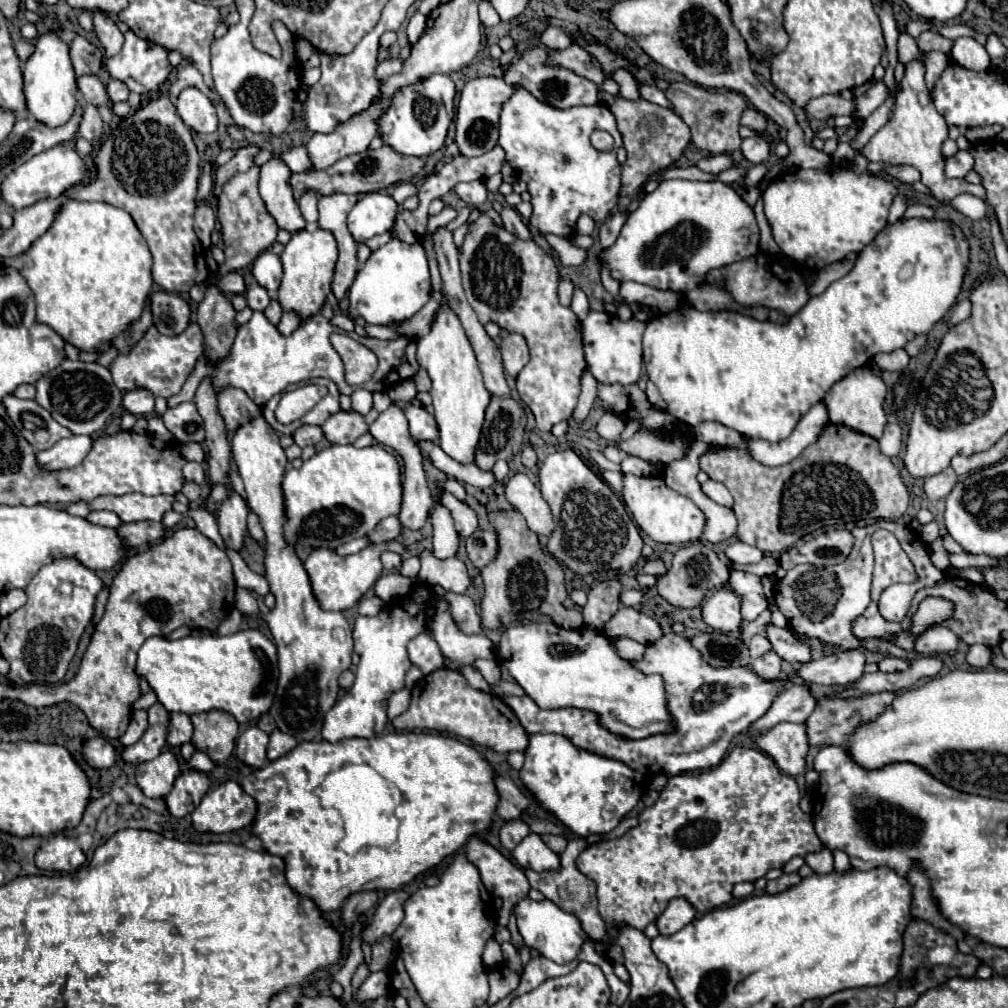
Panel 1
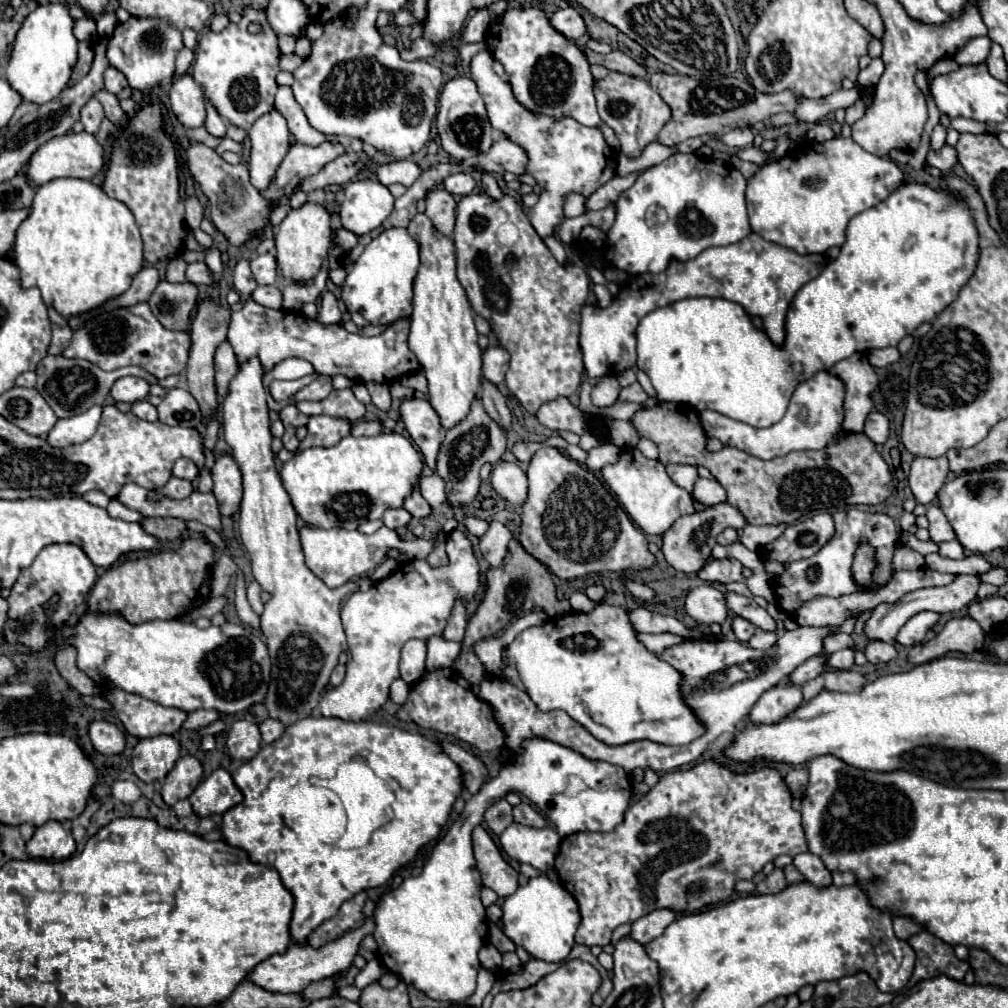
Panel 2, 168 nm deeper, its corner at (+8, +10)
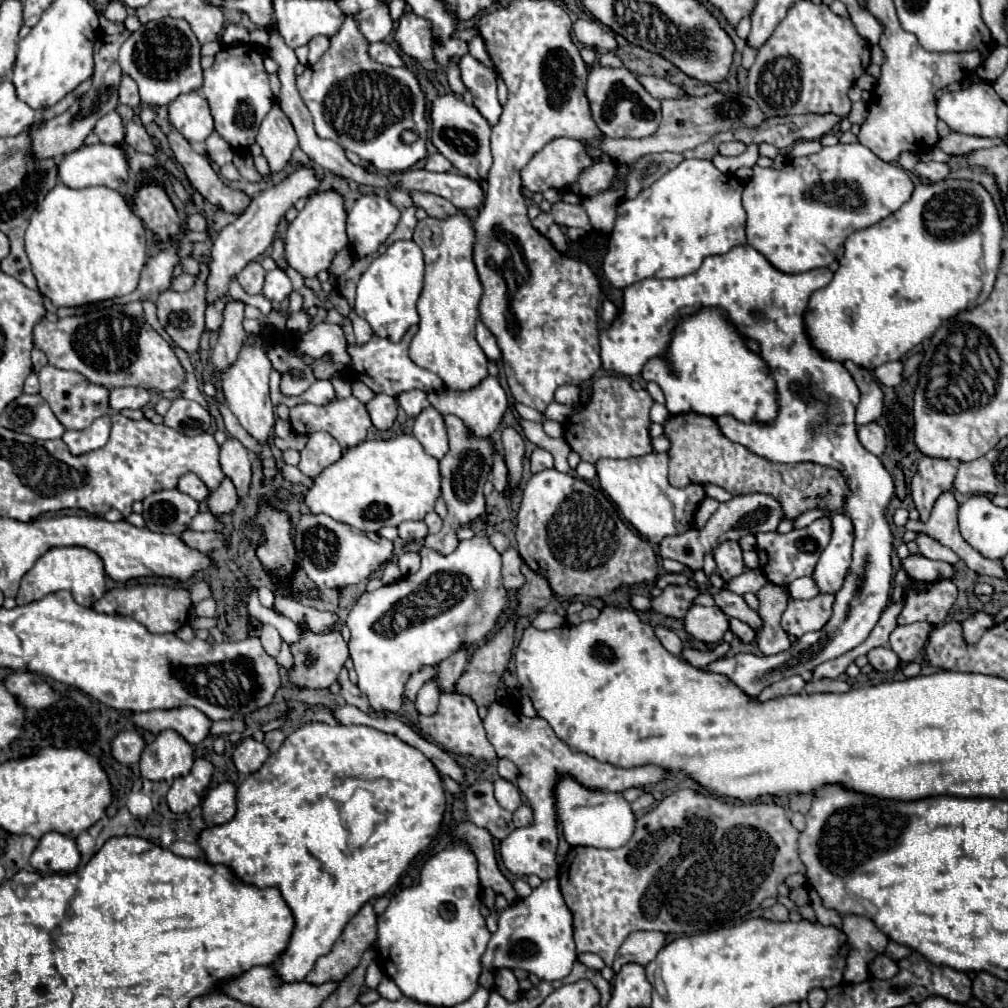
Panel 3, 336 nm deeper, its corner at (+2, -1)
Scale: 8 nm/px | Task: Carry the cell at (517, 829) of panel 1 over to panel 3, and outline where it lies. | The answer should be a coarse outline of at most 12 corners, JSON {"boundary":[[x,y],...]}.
{"boundary":[[492,782],[464,788],[470,822],[504,840],[516,830]]}

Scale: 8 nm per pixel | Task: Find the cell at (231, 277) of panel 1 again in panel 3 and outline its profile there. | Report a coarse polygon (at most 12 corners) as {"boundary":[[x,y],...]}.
{"boundary":[[182,274],[172,280],[170,290],[186,292],[196,276]]}

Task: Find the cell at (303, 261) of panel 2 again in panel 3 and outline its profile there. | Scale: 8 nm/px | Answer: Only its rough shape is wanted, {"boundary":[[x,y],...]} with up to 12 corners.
{"boundary":[[316,192],[290,222],[284,256],[304,278],[346,246],[346,210]]}

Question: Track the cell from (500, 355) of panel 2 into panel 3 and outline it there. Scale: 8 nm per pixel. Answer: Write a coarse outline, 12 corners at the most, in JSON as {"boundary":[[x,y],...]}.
{"boundary":[[500,376],[468,392],[428,392],[440,414],[454,414],[490,436],[508,408]]}

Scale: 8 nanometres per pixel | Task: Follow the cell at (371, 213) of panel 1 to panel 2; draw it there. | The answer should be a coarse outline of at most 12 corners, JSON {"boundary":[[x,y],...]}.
{"boundary":[[352,181],[340,225],[356,235],[380,227],[394,197],[380,181]]}

